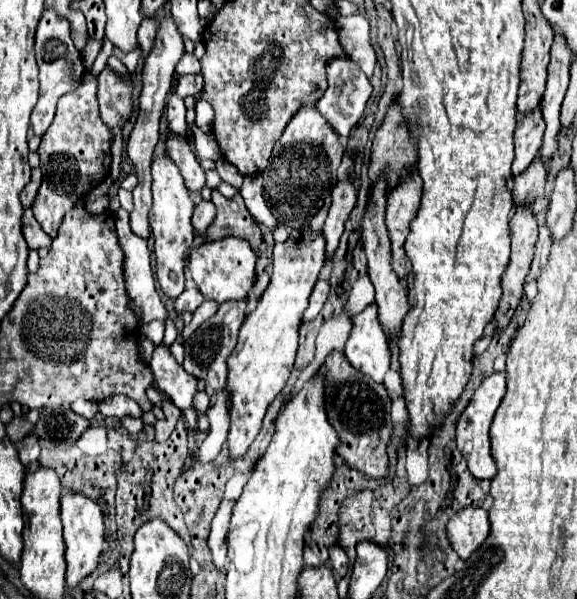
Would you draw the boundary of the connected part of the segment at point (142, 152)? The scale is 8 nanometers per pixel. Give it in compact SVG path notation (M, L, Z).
M161 18L157 38L155 38L155 48L149 54L149 58L145 60L145 66L143 66L143 90L141 90L141 96L139 96L139 118L133 126L133 132L131 132L129 142L127 142L127 154L129 154L129 158L131 158L131 162L137 170L137 176L139 176L137 190L133 190L135 208L129 216L131 216L133 232L137 236L143 236L143 238L149 238L149 232L151 232L147 216L149 216L149 210L151 210L151 160L153 160L155 144L159 142L159 118L161 118L161 112L163 112L165 98L171 90L171 78L175 74L175 66L183 58L183 54L185 54L183 38L177 32L177 26L175 26L173 18Z

